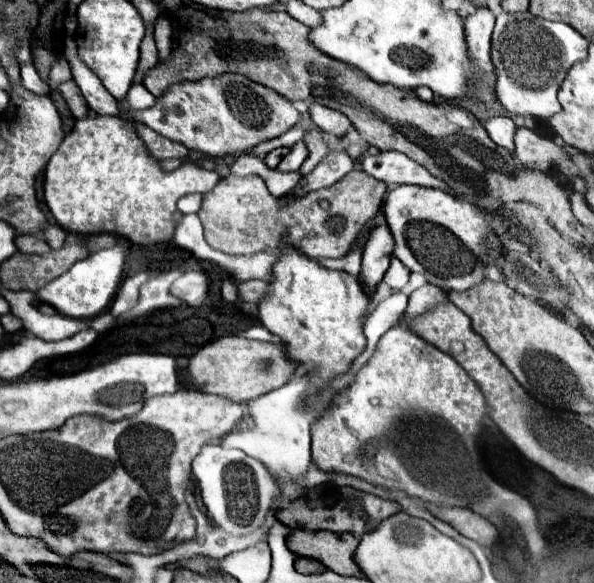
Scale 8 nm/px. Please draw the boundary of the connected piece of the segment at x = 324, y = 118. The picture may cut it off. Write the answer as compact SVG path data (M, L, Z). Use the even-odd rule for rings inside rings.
M309 104L309 116L319 130L329 132L333 136L347 134L347 130L351 126L351 122L345 118L345 114L331 110L327 106L321 106L321 104Z

